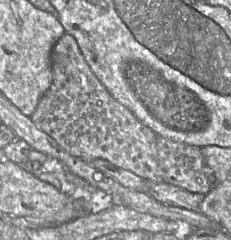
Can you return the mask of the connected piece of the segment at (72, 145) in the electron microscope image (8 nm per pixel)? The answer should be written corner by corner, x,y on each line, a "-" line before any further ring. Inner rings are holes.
64,33
51,52
52,83
30,116
32,122
64,150
84,161
104,159
147,182
161,183
158,135
115,100
86,63
76,40

